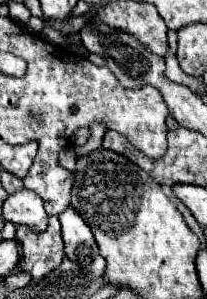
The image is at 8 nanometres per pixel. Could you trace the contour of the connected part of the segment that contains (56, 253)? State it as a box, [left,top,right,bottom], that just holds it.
[16,215,64,281]

